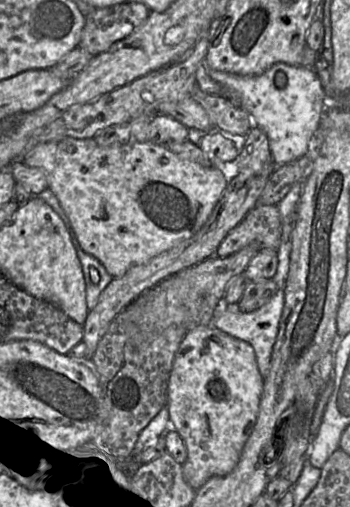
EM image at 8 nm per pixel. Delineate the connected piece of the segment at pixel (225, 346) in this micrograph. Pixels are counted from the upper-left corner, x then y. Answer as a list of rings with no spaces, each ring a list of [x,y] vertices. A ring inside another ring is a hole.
[[[212,325],[197,327],[185,335],[174,357],[166,408],[170,429],[178,433],[186,447],[187,459],[182,465],[182,473],[185,482],[194,491],[211,477],[225,476],[234,470],[256,424],[262,391],[263,378],[257,367],[254,349],[249,343]]]

